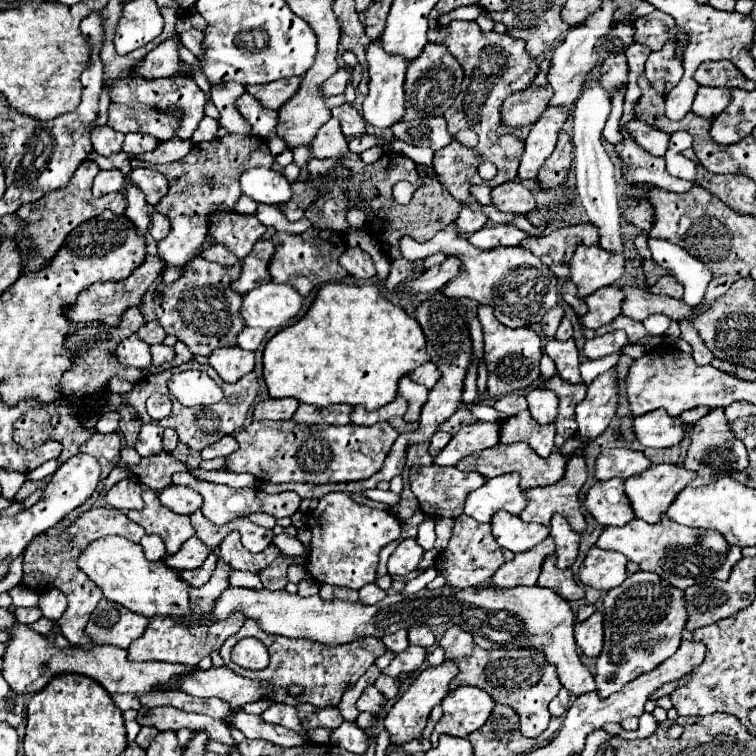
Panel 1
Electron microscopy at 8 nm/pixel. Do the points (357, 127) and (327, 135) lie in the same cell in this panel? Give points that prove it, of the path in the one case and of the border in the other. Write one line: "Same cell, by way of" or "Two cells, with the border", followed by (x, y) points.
Two cells, with the border (332, 116), (335, 117), (335, 119), (339, 120), (342, 132), (346, 135), (347, 138)

